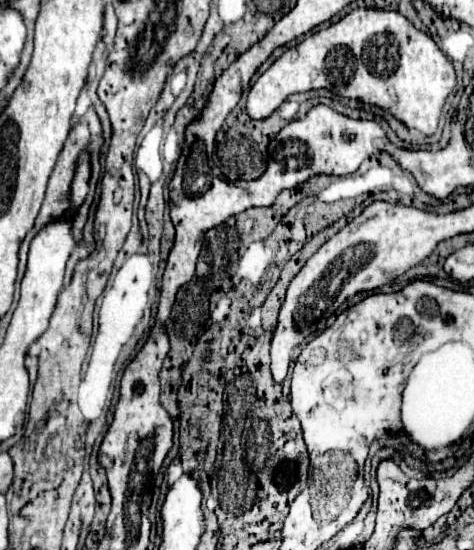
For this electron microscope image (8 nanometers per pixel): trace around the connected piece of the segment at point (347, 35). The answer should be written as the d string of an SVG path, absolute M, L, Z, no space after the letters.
M354 9L338 23L306 37L296 47L290 47L280 59L276 59L270 69L254 83L248 95L246 111L252 119L270 117L290 95L306 93L312 89L328 89L338 97L358 99L362 103L376 105L394 115L408 129L418 129L424 135L432 135L438 129L440 113L446 103L446 97L456 85L454 67L440 47L422 31L418 31L404 15L396 11L380 9Z

